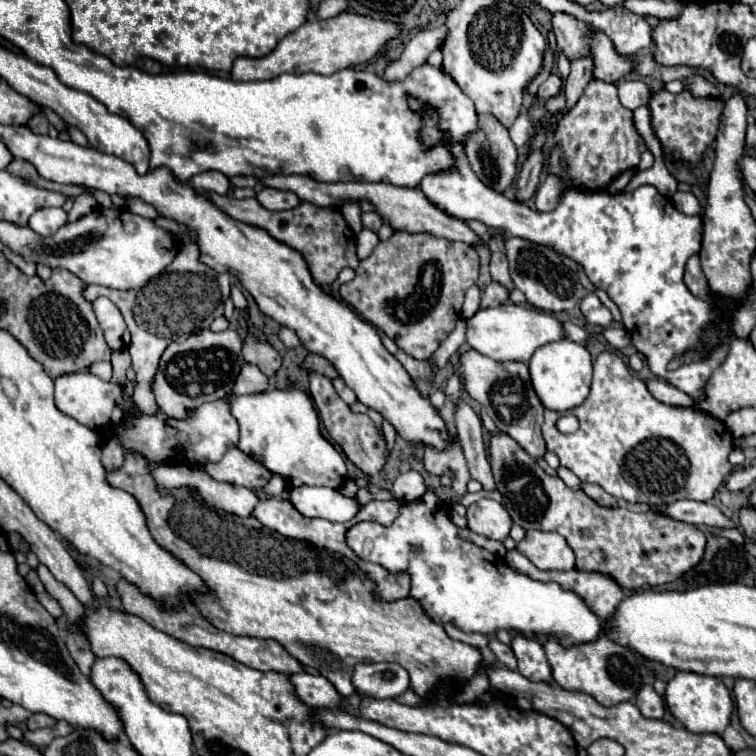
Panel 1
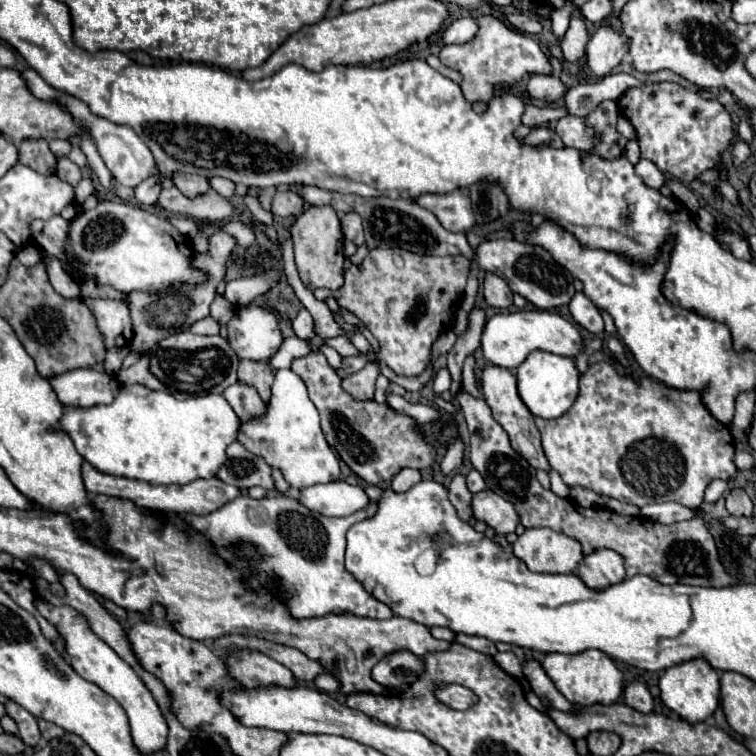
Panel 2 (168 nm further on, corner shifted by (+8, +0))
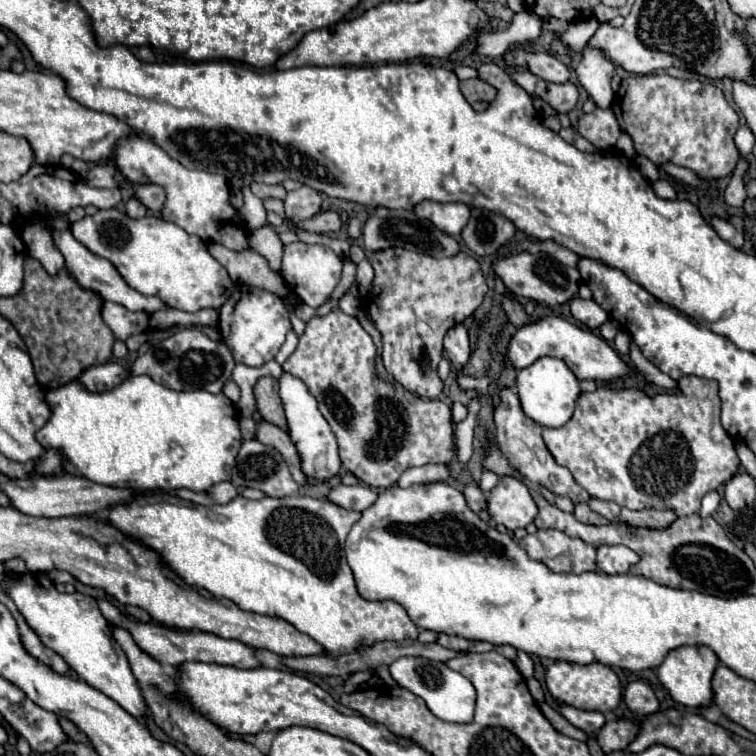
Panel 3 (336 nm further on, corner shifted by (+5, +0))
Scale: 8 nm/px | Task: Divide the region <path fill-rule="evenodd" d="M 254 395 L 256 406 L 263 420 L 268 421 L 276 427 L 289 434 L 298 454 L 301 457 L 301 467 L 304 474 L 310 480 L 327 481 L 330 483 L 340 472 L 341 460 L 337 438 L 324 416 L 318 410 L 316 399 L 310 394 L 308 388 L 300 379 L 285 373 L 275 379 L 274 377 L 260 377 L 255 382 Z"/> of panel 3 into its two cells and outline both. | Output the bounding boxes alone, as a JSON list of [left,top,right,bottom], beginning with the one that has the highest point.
[[279,373,341,483],[253,376,288,433]]

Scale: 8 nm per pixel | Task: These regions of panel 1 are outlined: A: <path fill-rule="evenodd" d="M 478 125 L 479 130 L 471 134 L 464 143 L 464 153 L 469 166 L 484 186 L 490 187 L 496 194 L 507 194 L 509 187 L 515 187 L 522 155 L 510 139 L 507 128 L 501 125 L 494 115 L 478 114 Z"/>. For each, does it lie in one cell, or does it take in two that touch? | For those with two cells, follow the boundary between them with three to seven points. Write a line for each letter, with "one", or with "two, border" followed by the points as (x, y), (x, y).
A: one

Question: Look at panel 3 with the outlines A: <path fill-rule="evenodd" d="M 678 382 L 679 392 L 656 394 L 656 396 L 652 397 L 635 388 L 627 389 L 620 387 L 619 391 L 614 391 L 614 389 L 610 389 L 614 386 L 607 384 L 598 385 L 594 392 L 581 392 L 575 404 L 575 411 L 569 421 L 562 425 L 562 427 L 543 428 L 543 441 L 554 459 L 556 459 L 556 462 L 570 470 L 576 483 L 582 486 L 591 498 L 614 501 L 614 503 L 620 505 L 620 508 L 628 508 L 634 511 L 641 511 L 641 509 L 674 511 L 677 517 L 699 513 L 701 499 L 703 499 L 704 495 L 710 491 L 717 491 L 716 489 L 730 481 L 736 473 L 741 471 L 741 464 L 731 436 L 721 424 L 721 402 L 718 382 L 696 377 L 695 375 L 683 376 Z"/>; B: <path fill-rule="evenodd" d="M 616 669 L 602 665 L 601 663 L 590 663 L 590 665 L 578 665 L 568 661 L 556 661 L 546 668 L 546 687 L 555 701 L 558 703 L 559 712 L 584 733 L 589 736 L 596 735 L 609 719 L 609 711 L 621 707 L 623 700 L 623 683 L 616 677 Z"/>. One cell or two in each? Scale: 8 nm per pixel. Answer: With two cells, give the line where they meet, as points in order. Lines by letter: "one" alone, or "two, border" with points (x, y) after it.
A: one
B: two, border (557, 702), (559, 701), (584, 710), (597, 710), (607, 715)

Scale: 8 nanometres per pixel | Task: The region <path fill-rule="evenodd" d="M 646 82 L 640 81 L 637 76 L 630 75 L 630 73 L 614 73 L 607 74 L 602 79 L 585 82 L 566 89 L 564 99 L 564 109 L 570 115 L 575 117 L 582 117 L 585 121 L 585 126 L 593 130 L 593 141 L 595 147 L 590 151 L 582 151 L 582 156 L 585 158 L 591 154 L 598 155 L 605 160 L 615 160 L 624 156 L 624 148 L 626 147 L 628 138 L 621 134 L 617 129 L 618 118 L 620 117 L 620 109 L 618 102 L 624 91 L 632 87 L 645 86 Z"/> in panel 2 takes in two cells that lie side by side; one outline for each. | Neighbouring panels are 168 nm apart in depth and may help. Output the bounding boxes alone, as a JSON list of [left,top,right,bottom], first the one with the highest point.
[[564,73,646,118],[582,100,630,160]]

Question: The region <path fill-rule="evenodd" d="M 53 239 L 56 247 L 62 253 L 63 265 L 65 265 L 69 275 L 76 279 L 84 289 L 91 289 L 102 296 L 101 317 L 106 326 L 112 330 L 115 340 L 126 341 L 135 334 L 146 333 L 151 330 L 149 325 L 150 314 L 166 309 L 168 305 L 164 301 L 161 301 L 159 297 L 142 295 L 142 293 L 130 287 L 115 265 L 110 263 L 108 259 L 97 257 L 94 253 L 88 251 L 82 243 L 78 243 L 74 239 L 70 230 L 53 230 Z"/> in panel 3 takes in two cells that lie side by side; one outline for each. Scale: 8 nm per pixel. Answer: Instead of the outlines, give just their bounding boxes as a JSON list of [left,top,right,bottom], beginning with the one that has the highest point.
[[53,230,168,314],[101,300,150,341]]

